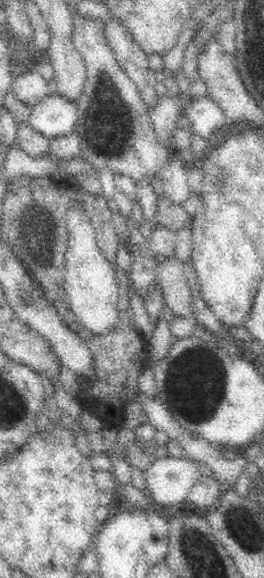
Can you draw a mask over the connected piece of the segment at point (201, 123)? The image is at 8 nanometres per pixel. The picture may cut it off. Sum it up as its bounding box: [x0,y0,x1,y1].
[181,95,229,139]

